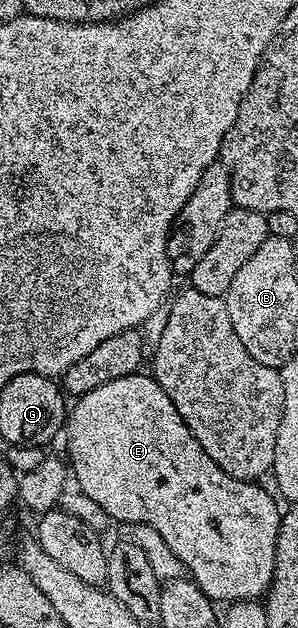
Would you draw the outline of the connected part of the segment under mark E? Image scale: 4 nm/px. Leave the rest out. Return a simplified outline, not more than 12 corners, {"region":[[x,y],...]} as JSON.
{"region":[[153,374],[69,408],[77,490],[215,604],[270,590],[282,511]]}

